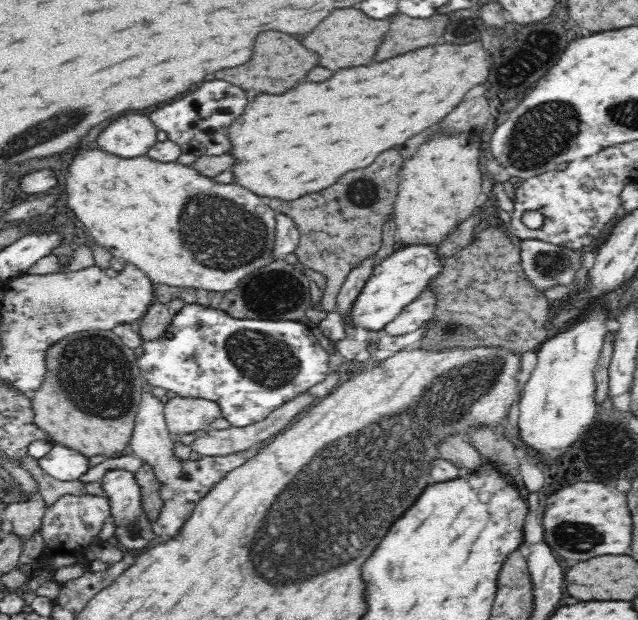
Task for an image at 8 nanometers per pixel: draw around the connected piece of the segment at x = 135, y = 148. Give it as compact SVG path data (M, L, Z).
M126 115L96 137L96 147L114 157L140 157L158 141L156 133L149 116Z

